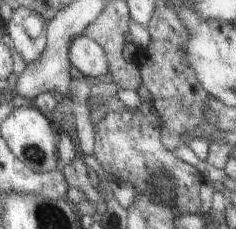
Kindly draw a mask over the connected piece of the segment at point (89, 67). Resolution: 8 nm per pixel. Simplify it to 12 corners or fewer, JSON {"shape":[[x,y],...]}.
{"shape":[[83,34],[70,45],[70,64],[84,76],[110,70],[104,49]]}

